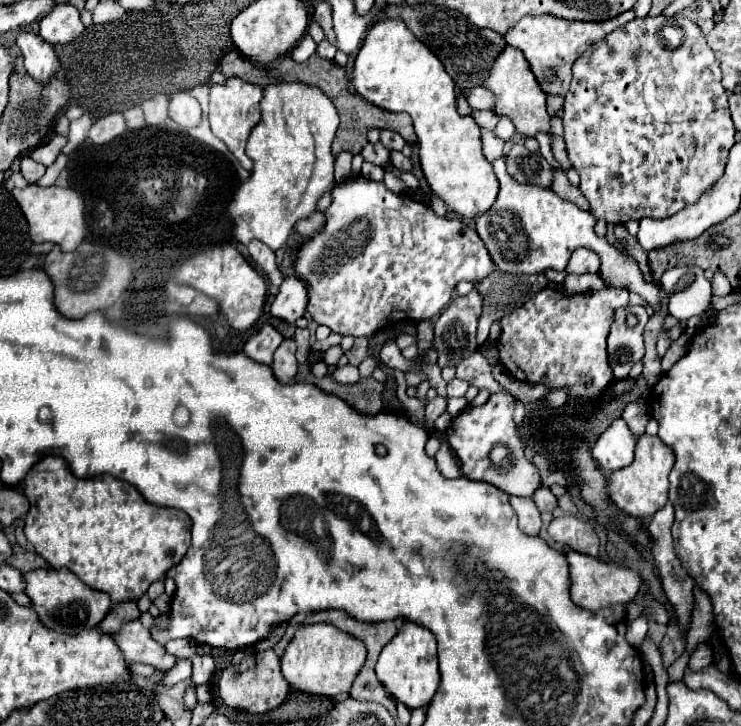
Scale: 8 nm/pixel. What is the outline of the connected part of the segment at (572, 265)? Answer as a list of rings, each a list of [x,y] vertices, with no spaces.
[[[576,249],[570,257],[570,263],[566,267],[568,273],[598,273],[600,269],[600,257],[592,249]]]

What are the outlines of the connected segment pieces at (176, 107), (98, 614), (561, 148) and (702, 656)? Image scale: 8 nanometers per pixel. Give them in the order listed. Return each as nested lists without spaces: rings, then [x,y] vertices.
[[[176,91],[170,95],[168,117],[182,127],[194,127],[202,119],[200,103],[186,91]]]
[[[36,569],[30,573],[24,573],[24,593],[30,597],[32,609],[38,613],[40,621],[56,629],[58,633],[68,633],[68,635],[78,635],[86,629],[98,627],[98,623],[106,617],[110,611],[112,603],[106,593],[88,589],[72,571],[68,569]]]
[[[552,137],[552,151],[556,155],[556,159],[562,163],[564,169],[570,169],[570,161],[566,157],[566,145],[562,141],[562,137]]]
[[[702,643],[702,645],[698,645],[698,649],[690,657],[690,669],[698,671],[708,665],[712,665],[712,649],[706,643]]]

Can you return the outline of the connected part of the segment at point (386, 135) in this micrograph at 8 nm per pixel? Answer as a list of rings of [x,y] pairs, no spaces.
[[[382,129],[380,131],[380,143],[386,149],[390,149],[390,151],[400,151],[406,145],[406,141],[402,139],[402,135],[396,133],[396,131],[390,131],[390,129]]]

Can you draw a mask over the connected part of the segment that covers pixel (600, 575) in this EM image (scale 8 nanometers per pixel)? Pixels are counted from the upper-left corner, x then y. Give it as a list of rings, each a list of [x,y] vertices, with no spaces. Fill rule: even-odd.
[[[568,551],[566,557],[568,557],[568,565],[570,565],[570,579],[572,579],[570,595],[572,595],[572,601],[582,609],[596,611],[596,609],[616,605],[616,603],[626,605],[636,597],[636,593],[642,585],[640,573],[636,573],[628,567],[610,565],[610,563],[604,563],[596,557],[588,557],[588,555],[582,555],[576,551]]]

